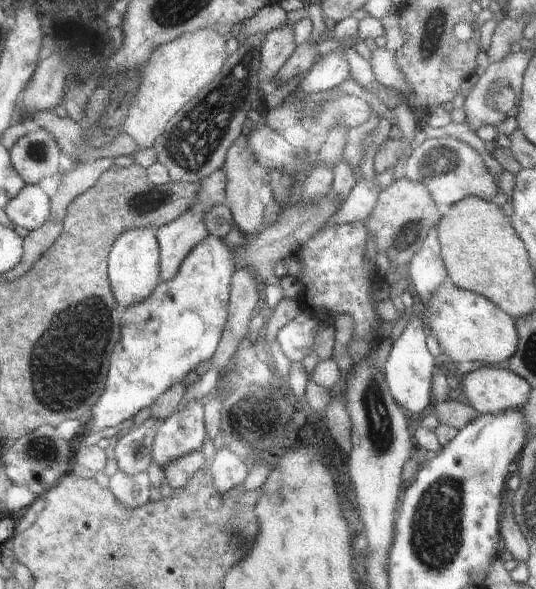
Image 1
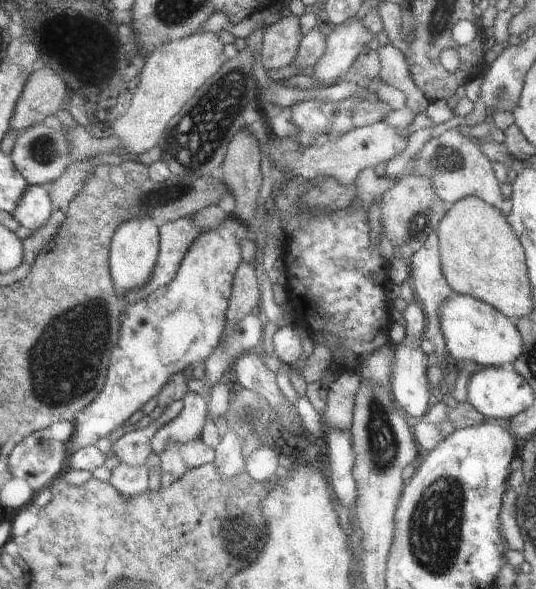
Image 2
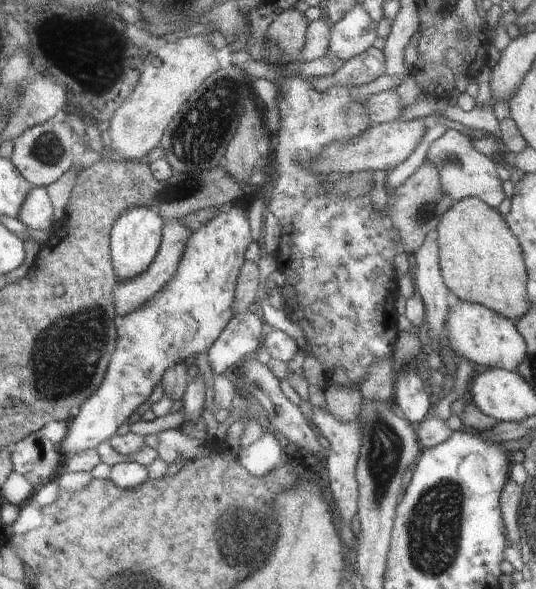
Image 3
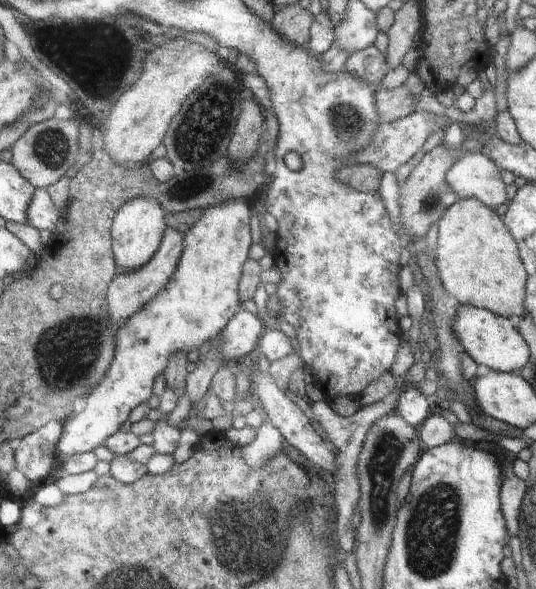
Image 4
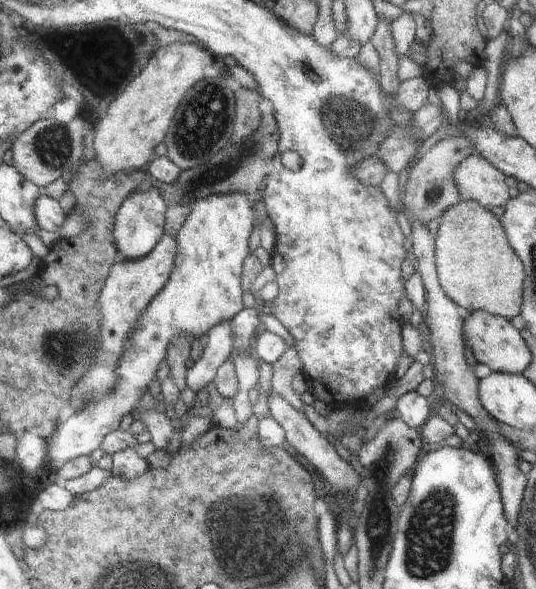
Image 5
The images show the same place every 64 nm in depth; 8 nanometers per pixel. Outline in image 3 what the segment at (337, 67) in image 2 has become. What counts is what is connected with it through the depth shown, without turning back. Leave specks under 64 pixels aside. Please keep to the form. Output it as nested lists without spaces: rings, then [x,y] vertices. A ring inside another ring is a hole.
[[[362,3],[356,4],[348,14],[334,23],[330,30],[328,56],[344,66],[354,56],[372,47],[377,24],[372,21]]]

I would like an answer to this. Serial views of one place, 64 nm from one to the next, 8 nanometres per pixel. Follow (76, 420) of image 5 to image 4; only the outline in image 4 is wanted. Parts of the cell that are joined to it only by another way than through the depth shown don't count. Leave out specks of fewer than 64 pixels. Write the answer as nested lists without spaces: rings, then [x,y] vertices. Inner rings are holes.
[[[230,200],[224,204],[209,206],[202,212],[196,226],[187,232],[186,248],[171,284],[135,317],[122,322],[117,339],[119,350],[112,368],[100,386],[87,398],[83,411],[64,422],[63,437],[58,447],[60,464],[63,465],[78,454],[96,450],[98,446],[106,444],[108,438],[118,433],[122,424],[132,416],[132,412],[154,396],[156,378],[160,374],[165,374],[176,354],[199,350],[204,343],[210,344],[218,338],[228,321],[240,310],[238,284],[242,276],[242,266],[249,259],[248,250],[252,243],[250,242],[250,208],[242,204],[242,200]]]

